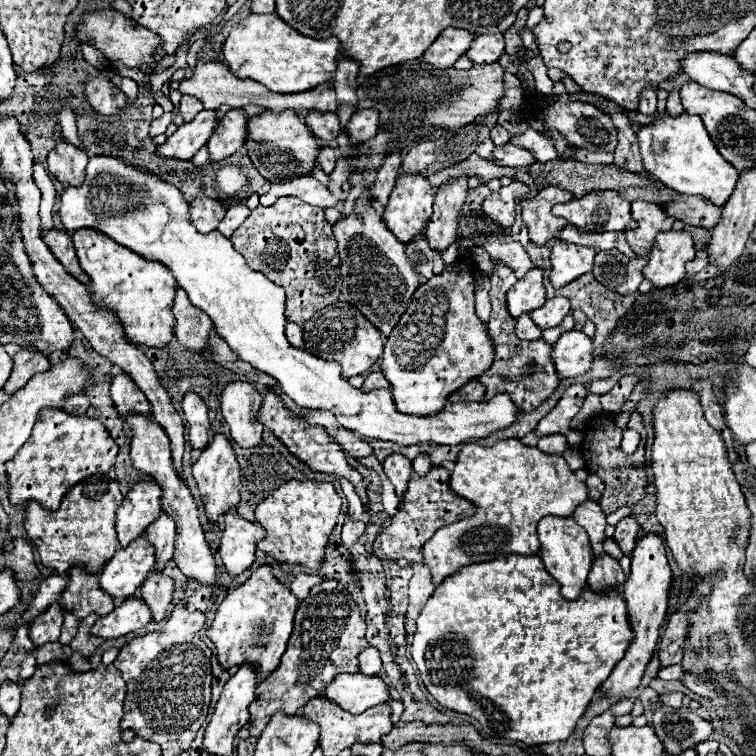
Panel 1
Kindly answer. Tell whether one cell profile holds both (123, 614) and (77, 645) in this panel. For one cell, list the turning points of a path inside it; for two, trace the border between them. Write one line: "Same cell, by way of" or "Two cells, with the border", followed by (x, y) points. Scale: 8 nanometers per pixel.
Two cells, with the border (100, 616), (91, 628), (91, 632), (105, 640)

